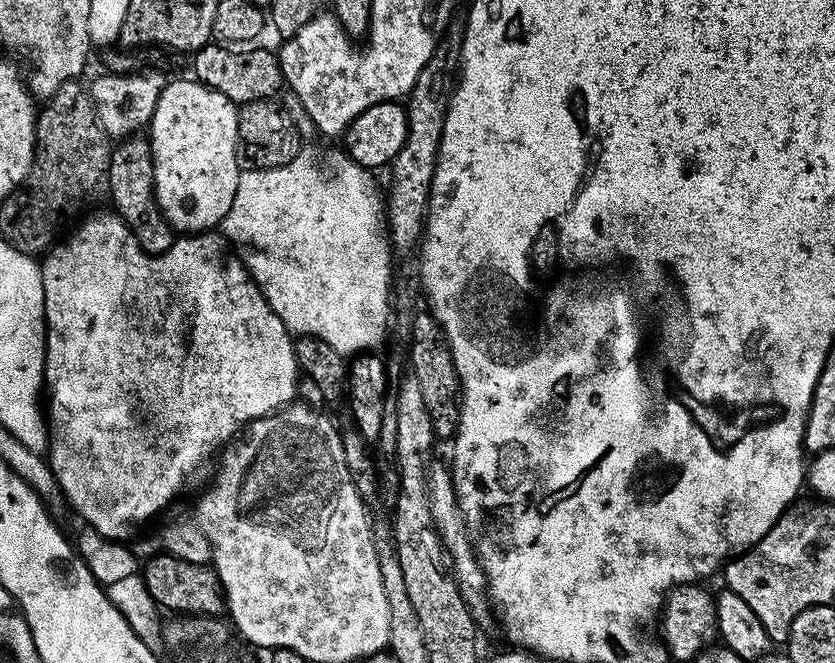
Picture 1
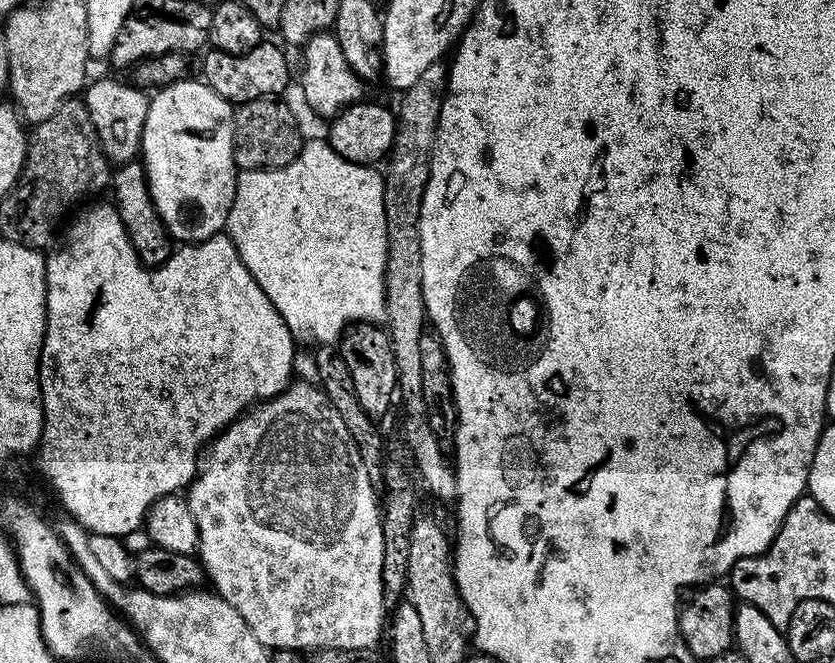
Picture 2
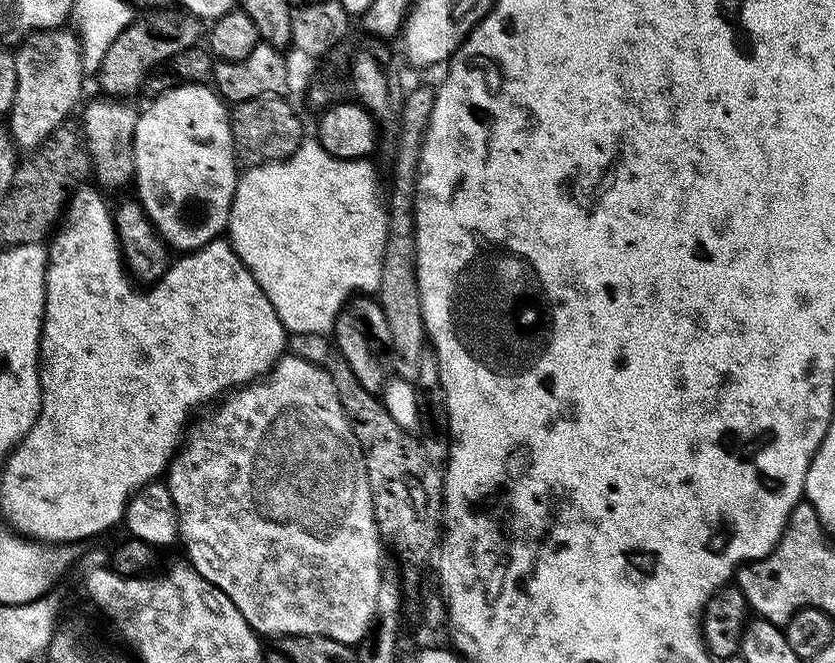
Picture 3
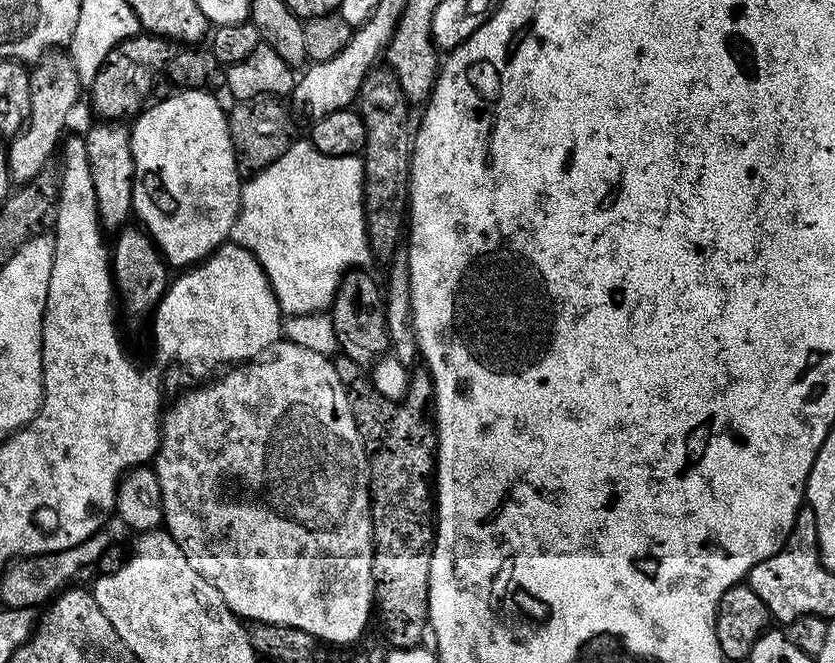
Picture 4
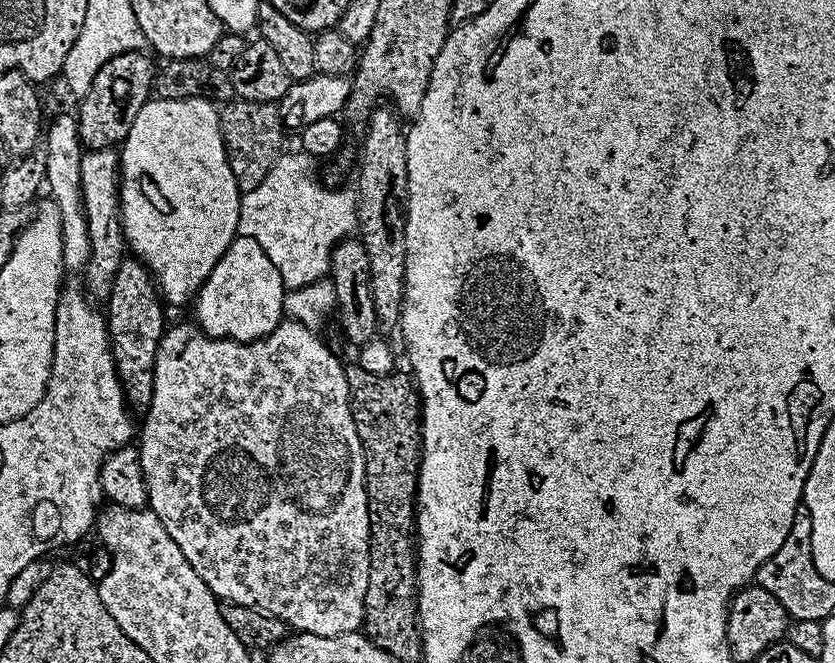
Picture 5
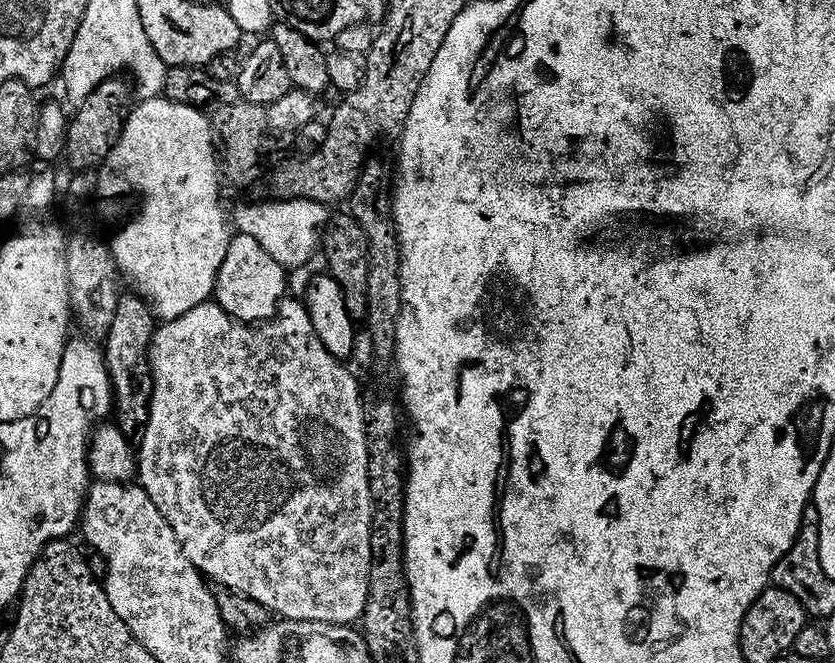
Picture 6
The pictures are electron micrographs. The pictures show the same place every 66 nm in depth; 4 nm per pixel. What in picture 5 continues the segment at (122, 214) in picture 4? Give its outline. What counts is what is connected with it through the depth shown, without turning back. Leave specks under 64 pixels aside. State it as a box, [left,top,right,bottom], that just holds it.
[82,148,126,302]

